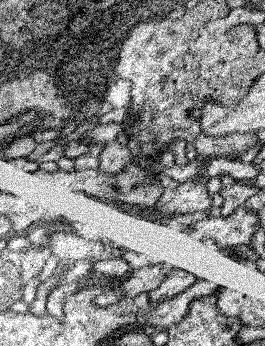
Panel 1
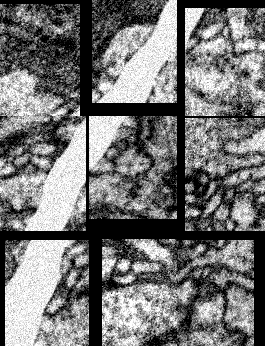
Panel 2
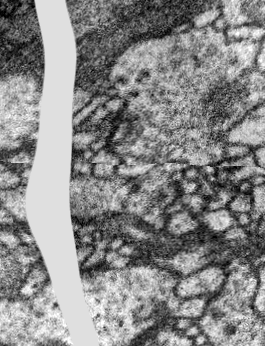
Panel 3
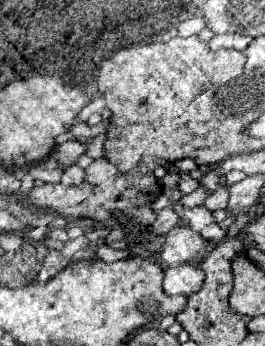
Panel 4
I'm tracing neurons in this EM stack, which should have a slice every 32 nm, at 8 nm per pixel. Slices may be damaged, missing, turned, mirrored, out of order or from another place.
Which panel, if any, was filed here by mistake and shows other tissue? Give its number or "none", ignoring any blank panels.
none

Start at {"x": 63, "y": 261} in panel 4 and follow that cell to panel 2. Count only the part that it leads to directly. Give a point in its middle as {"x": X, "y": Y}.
{"x": 56, "y": 303}

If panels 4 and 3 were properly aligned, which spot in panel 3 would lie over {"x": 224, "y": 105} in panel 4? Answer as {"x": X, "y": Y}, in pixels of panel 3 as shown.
{"x": 212, "y": 110}

